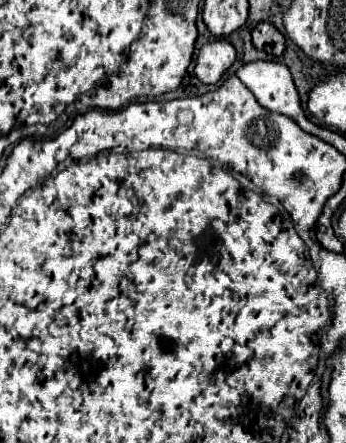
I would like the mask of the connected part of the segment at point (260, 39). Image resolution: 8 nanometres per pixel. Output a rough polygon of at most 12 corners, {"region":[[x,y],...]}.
{"region":[[271,23],[253,29],[253,45],[271,57],[285,51],[285,37]]}

